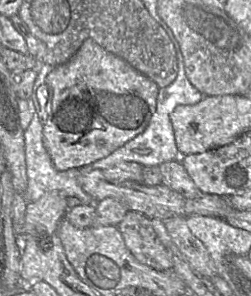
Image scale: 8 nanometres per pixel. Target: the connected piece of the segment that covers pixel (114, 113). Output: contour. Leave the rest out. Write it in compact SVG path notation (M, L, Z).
M87 39L66 63L52 67L45 79L51 90L51 108L43 127L43 141L57 170L77 169L107 157L142 133L157 105L160 87L124 59Z

